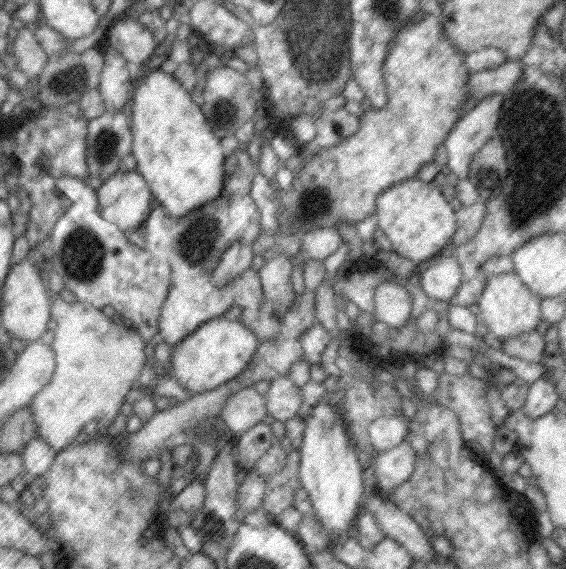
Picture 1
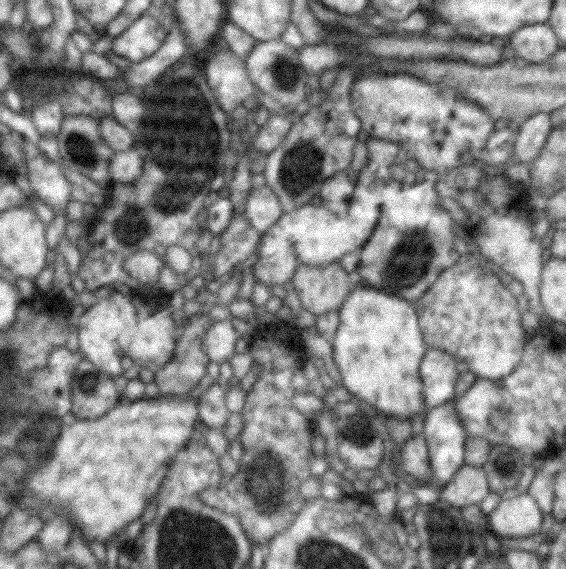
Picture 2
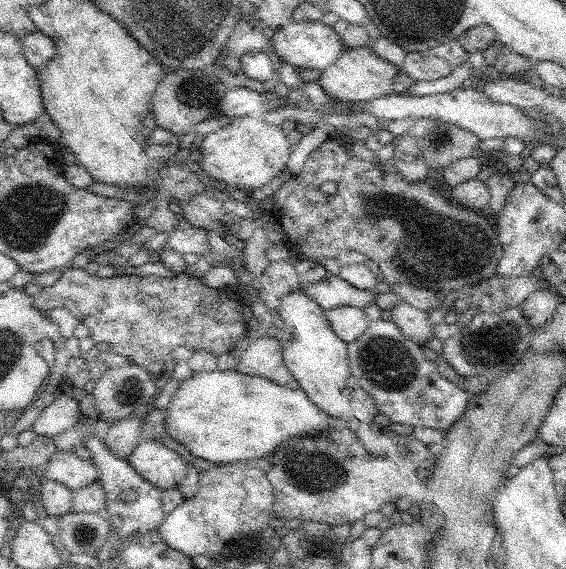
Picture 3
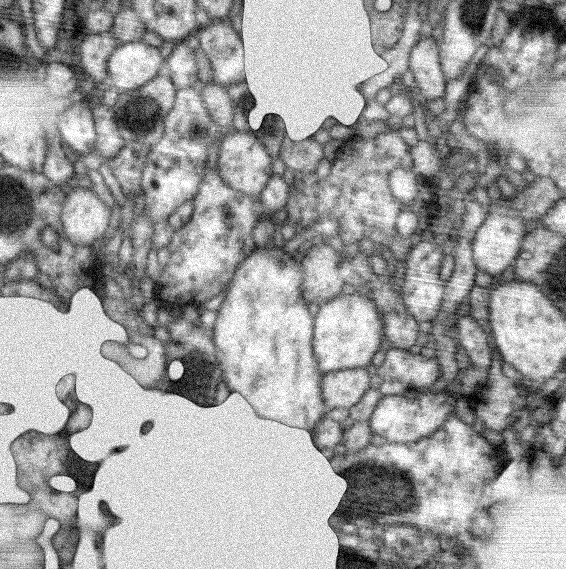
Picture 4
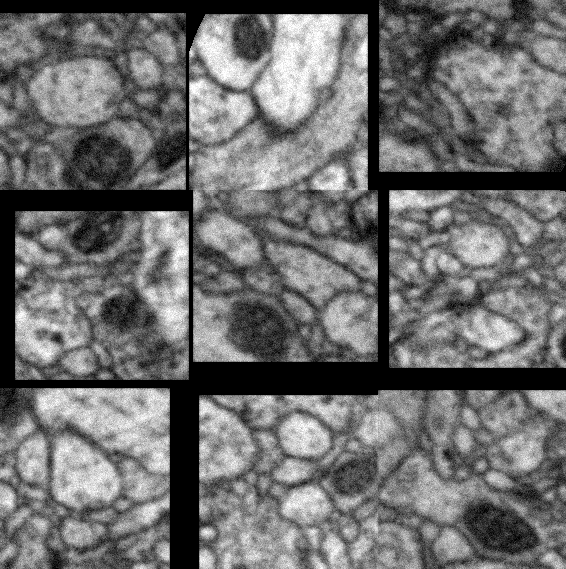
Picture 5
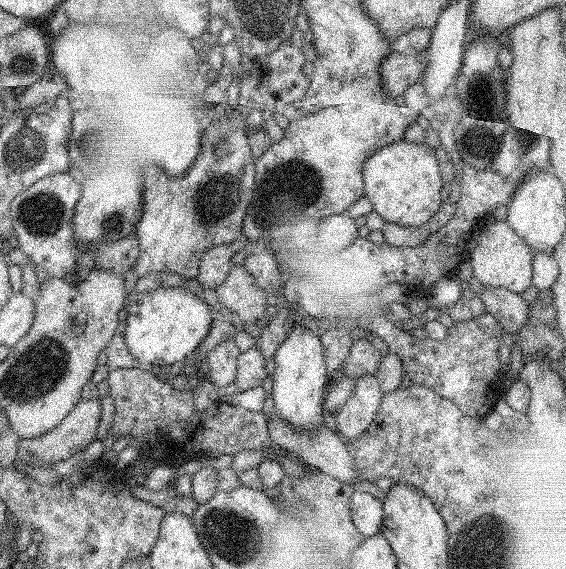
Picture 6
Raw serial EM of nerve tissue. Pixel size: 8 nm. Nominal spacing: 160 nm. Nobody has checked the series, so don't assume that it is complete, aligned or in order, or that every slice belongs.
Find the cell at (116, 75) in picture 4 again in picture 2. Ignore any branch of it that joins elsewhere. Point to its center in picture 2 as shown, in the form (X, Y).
(519, 517)

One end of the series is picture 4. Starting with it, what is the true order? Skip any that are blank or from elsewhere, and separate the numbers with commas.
4, 5, 3, 2, 1, 6

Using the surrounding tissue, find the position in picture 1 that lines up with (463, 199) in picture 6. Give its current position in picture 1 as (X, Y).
(471, 228)

